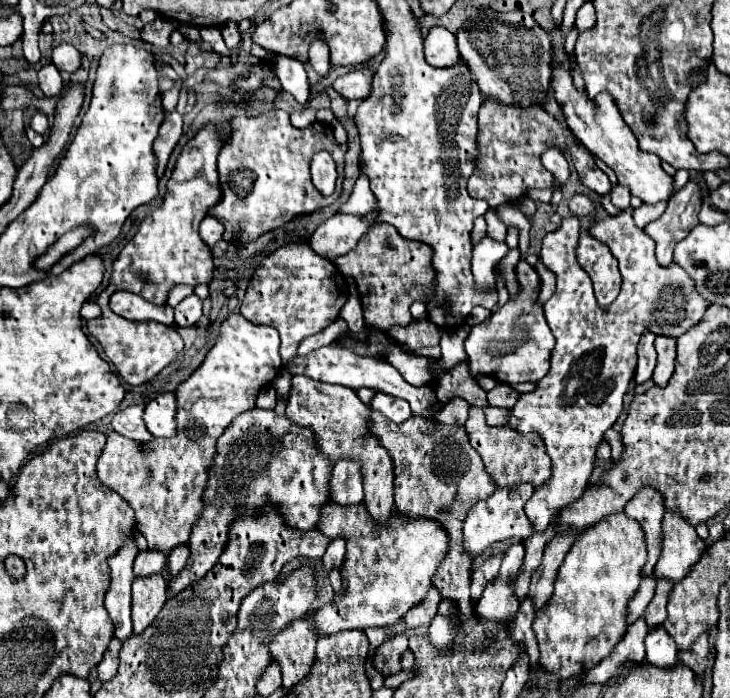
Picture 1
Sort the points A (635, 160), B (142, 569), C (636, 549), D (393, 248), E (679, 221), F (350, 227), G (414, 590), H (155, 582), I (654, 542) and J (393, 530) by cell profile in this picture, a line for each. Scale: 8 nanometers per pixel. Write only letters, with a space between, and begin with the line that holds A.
A
B
C
D
E
F
G J
H
I

